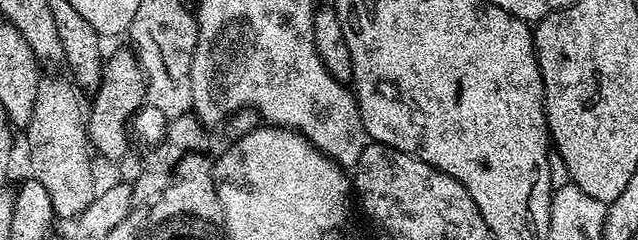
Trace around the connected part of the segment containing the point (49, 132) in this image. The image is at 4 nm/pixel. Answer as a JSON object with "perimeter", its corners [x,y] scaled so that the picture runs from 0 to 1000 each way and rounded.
{"perimeter":[[[69,321],[63,338],[58,417],[52,417],[52,483],[39,529],[39,558],[42,642],[49,654],[47,721],[61,754],[64,783],[77,800],[88,913],[116,917],[149,829],[152,771],[149,708],[143,696],[146,629],[136,563],[133,442],[124,429],[119,363],[100,325]]]}

